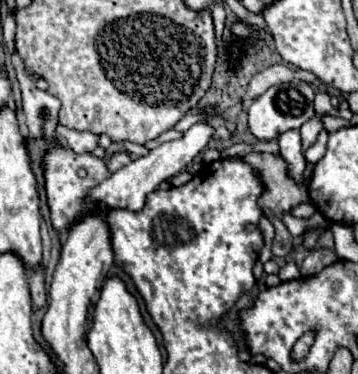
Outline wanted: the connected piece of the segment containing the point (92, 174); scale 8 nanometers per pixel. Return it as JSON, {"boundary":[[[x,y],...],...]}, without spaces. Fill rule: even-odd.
{"boundary":[[[55,146],[53,150],[49,150],[43,158],[43,168],[45,168],[45,188],[47,188],[47,202],[49,202],[49,210],[51,210],[51,220],[57,232],[65,232],[67,224],[73,222],[77,216],[93,210],[93,204],[85,204],[85,192],[89,192],[89,188],[97,186],[99,182],[103,182],[109,172],[107,166],[101,158],[93,158],[91,154],[79,154],[75,156],[73,152],[69,152],[63,146]],[[83,168],[87,172],[85,178],[79,178],[77,170]]]}

